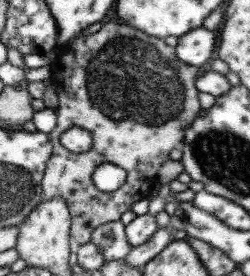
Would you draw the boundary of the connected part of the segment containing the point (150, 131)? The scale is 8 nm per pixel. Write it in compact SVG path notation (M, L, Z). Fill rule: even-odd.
M113 22L102 23L95 33L75 38L66 44L49 66L50 83L58 97L58 104L53 109L56 113L55 127L48 133L52 152L40 182L39 201L57 197L66 203L71 242L78 246L90 240L91 232L97 226L118 221L121 214L131 210L133 203L148 198L153 189L150 185L155 185L157 169L168 159L169 151L181 143L185 129L201 109L195 87L195 78L201 69L179 61L174 47L166 45L163 39L151 37L130 25ZM73 126L82 127L91 134L89 151L70 155L59 143L61 132ZM102 163L113 164L126 171L125 183L116 191L101 192L91 182L91 172Z

